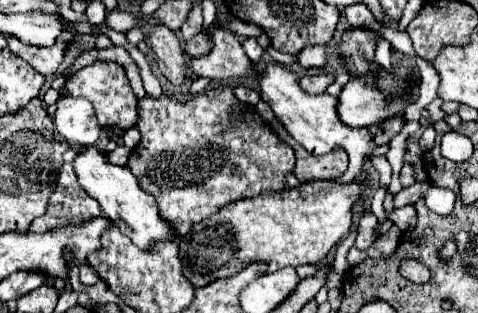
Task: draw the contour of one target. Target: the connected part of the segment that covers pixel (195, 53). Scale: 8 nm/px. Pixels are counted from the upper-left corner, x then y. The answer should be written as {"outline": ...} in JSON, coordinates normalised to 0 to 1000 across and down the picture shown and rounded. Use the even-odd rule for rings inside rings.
{"outline":[[[416,105],[412,118],[404,118],[404,125],[391,131],[391,144],[387,144],[387,163],[391,163],[400,182],[425,182],[425,176],[433,176],[441,157],[446,157],[446,125],[433,118],[433,112],[425,112],[425,105]]]}

